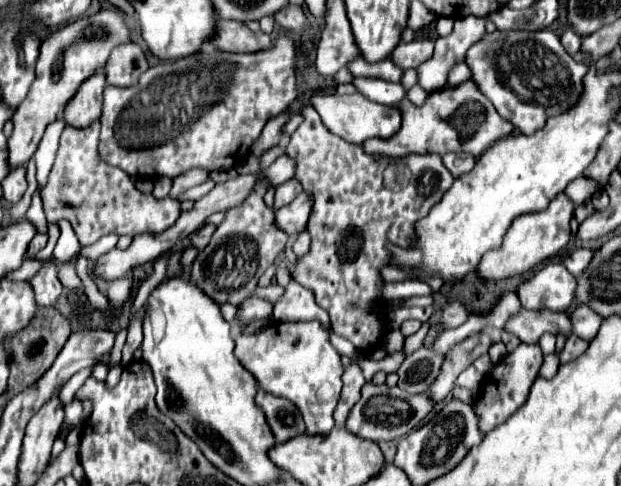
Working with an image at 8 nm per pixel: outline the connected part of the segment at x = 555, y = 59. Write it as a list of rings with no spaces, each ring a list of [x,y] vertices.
[[[496,29],[494,33],[484,33],[484,37],[466,51],[466,65],[472,71],[472,81],[476,83],[478,91],[484,93],[492,101],[492,105],[496,107],[502,119],[510,121],[524,135],[534,133],[540,125],[544,125],[548,117],[570,109],[580,97],[582,77],[588,71],[584,69],[584,65],[576,63],[562,49],[560,39],[550,29],[542,29],[542,31],[500,31]]]

